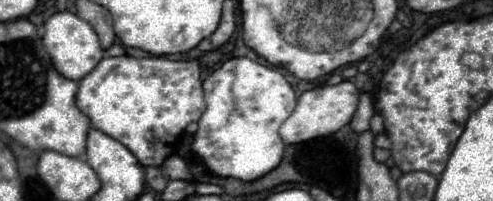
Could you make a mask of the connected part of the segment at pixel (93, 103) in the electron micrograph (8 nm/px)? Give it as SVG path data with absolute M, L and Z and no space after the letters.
M105 57L95 71L81 79L75 101L95 129L119 139L119 143L123 143L143 167L161 167L163 161L175 153L175 145L185 127L199 121L205 111L201 65L199 61L171 61L163 57L145 57L139 61L131 57Z

